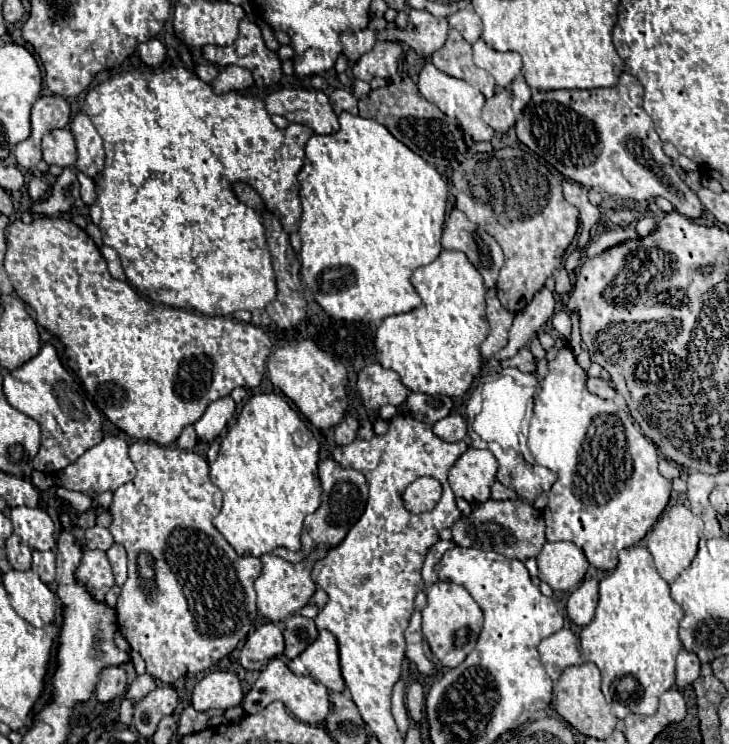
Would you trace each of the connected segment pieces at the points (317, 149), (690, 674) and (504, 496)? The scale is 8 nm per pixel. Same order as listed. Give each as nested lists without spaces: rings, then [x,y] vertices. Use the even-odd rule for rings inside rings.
[[[349,112],[339,114],[339,124],[341,124],[341,128],[335,134],[327,134],[327,136],[315,134],[305,146],[305,154],[311,162],[311,166],[303,166],[303,170],[299,172],[299,184],[301,184],[299,194],[301,194],[301,204],[303,204],[303,216],[299,222],[299,236],[301,236],[301,244],[303,244],[301,246],[301,278],[303,278],[305,286],[311,290],[317,304],[335,320],[375,322],[375,320],[383,320],[387,316],[411,312],[411,310],[419,308],[419,302],[421,302],[419,294],[411,286],[411,274],[415,268],[433,262],[441,252],[439,240],[441,240],[441,230],[443,230],[443,220],[445,220],[445,204],[447,204],[449,186],[433,166],[429,166],[423,158],[419,158],[405,144],[401,144],[397,138],[393,138],[393,134],[383,124],[361,118],[361,116],[353,116]]]
[[[681,650],[677,656],[677,688],[683,690],[699,676],[699,658],[697,654],[691,654],[689,650]]]
[[[495,482],[491,488],[491,498],[493,500],[511,500],[511,498],[517,498],[517,494],[515,494],[515,490],[503,486],[501,482]]]

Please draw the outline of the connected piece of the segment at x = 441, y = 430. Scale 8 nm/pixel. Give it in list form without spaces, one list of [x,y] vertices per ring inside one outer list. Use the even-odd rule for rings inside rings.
[[[449,414],[433,424],[433,432],[445,442],[459,442],[467,438],[467,422],[459,414]]]

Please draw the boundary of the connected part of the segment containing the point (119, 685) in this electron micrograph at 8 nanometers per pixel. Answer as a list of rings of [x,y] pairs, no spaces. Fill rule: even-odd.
[[[121,666],[117,668],[105,668],[97,686],[97,700],[99,702],[111,702],[115,698],[121,698],[127,688],[127,674]]]

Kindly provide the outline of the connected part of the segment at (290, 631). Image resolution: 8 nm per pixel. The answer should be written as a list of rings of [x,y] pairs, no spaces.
[[[293,614],[285,620],[285,656],[297,658],[311,642],[317,638],[317,626],[311,618],[305,618],[301,614]]]

